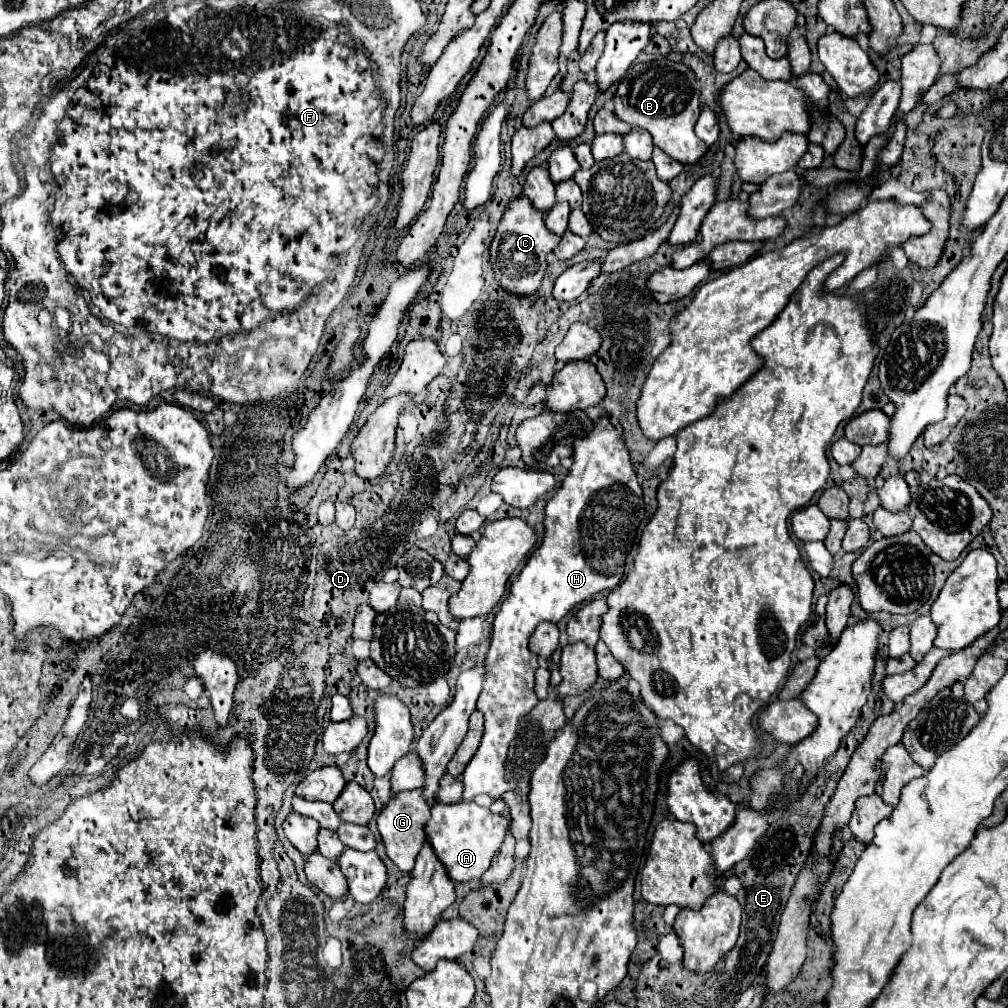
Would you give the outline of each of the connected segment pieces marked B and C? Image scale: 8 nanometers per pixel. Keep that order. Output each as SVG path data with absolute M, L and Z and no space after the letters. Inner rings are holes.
M654 60L636 66L632 64L628 68L628 74L624 74L624 78L618 84L614 96L614 114L630 126L648 130L654 138L654 146L658 146L660 150L664 150L668 156L676 158L682 164L698 162L708 152L708 146L712 146L720 136L720 122L716 112L704 106L700 114L700 90L696 78L690 72L690 68L686 68L680 62Z
M528 198L512 200L504 212L504 218L496 230L496 236L490 246L490 262L494 266L494 274L498 284L516 296L532 296L546 274L546 254L554 250L558 260L570 260L584 248L584 238L568 232L564 238L556 238L554 234L548 234L544 226L544 214L540 214ZM556 248L556 250L554 250Z

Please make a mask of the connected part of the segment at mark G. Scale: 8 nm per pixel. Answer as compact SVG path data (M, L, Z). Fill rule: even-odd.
M420 788L392 796L390 804L386 808L382 808L382 812L378 814L378 830L386 844L386 854L406 874L412 872L414 860L422 848L424 824L428 822L428 818L430 818L430 808L424 802L424 798L420 798Z

